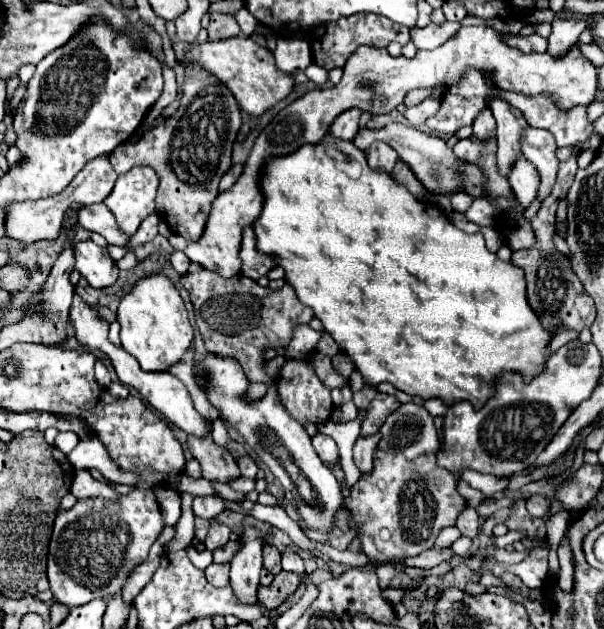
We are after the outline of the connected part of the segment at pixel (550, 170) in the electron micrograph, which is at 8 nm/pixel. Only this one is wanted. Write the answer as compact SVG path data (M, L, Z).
M529 128L521 140L521 150L523 150L525 158L541 174L541 186L539 186L537 198L539 198L539 202L543 202L555 186L555 178L557 178L557 170L559 170L559 160L555 156L557 144L553 142L553 134L549 134L549 130Z

